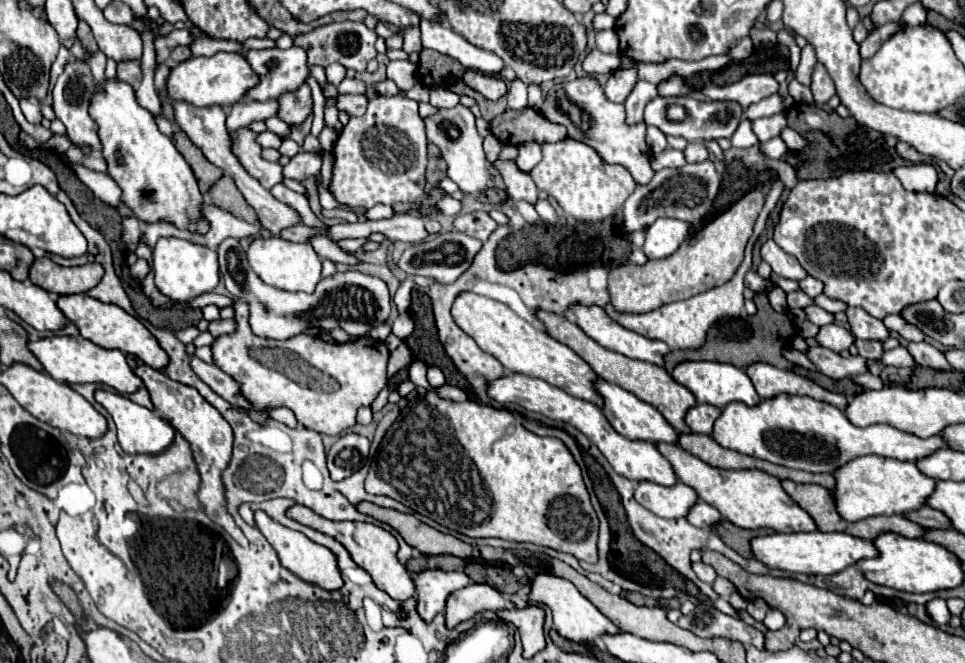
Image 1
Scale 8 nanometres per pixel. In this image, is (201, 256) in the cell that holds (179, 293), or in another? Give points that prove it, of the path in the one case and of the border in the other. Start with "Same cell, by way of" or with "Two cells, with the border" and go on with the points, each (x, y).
Same cell, by way of (174, 278)

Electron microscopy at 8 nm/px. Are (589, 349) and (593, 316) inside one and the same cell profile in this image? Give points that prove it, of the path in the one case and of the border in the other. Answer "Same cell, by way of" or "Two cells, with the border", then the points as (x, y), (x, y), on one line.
Two cells, with the border (573, 320), (584, 333), (588, 334), (588, 337), (595, 339), (602, 347), (628, 357)

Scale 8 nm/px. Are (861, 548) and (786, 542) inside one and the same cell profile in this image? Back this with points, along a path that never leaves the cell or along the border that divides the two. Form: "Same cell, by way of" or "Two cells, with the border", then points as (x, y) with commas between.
Same cell, by way of (822, 538)

